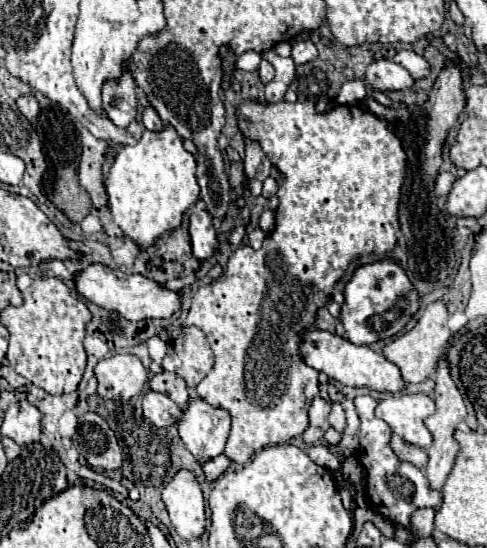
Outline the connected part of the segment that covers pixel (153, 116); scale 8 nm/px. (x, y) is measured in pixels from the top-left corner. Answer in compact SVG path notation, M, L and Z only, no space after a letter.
M146 108L146 110L144 110L144 114L142 114L142 124L144 124L148 130L152 130L152 132L162 130L162 126L164 126L154 108Z

